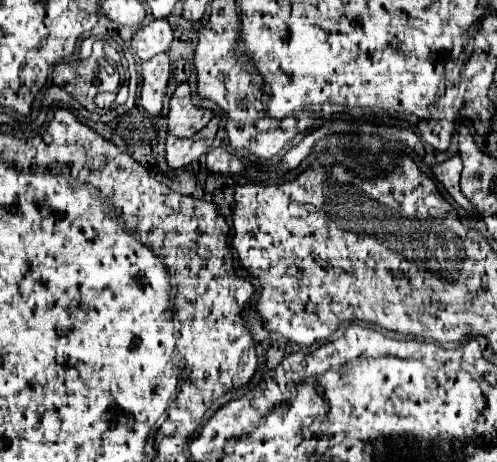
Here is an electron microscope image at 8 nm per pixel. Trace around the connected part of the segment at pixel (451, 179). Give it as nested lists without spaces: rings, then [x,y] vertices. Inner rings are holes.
[[[452,156],[450,160],[432,166],[432,172],[436,174],[436,178],[442,182],[442,186],[448,190],[448,194],[462,206],[466,208],[466,212],[472,216],[474,208],[470,206],[470,202],[464,198],[464,194],[460,192],[460,172],[462,172],[462,162],[460,156]]]

